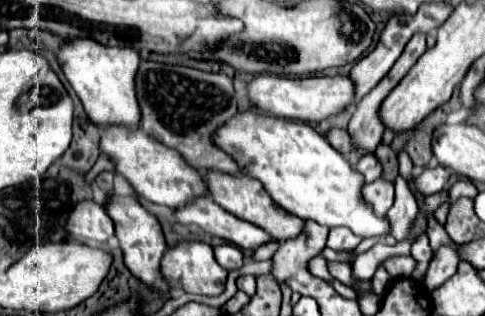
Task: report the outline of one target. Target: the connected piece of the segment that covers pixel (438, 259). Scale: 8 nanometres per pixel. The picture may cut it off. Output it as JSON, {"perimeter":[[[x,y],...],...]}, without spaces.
{"perimeter":[[[440,246],[430,262],[424,286],[428,290],[434,290],[438,286],[442,286],[452,274],[456,274],[458,270],[458,252],[452,246]]]}

